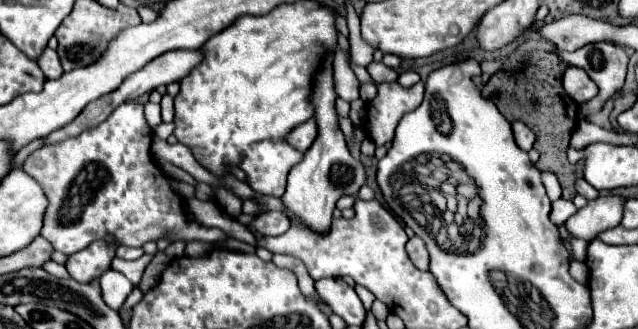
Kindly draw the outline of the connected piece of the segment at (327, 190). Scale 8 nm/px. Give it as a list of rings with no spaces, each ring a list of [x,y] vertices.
[[[328,55],[322,63],[320,73],[316,75],[314,93],[312,93],[312,103],[316,107],[314,119],[318,121],[318,137],[312,143],[312,147],[306,151],[302,163],[298,163],[288,173],[286,193],[280,197],[286,217],[290,221],[304,225],[306,229],[310,229],[314,233],[330,231],[336,201],[342,195],[356,195],[358,189],[366,183],[364,165],[350,155],[344,135],[338,127],[338,117],[336,117],[336,107],[334,107],[336,97],[338,95],[334,91],[334,81],[332,81],[332,55]]]

